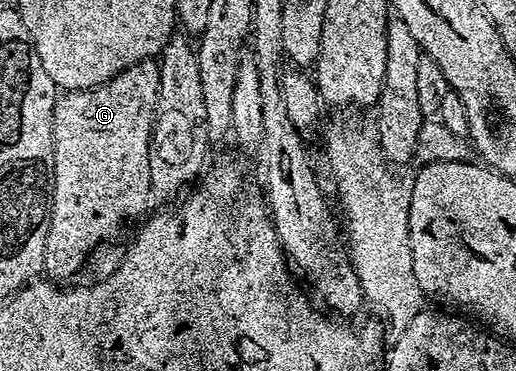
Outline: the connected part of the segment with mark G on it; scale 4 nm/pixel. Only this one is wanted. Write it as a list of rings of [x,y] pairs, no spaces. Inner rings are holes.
[[[141,59],[131,65],[121,69],[120,72],[114,77],[109,77],[102,85],[94,85],[91,89],[72,89],[63,92],[61,96],[54,102],[54,110],[52,111],[52,151],[54,152],[54,164],[52,166],[52,184],[50,187],[50,215],[46,222],[46,246],[44,247],[44,255],[42,256],[42,265],[47,269],[49,276],[54,279],[62,279],[58,277],[70,277],[82,264],[86,261],[86,256],[97,247],[101,241],[110,241],[118,233],[118,228],[125,223],[129,217],[134,217],[146,205],[146,200],[151,200],[152,194],[150,192],[150,131],[154,127],[154,108],[156,107],[156,99],[158,98],[158,88],[160,87],[160,71],[158,70],[159,62],[154,59]]]

